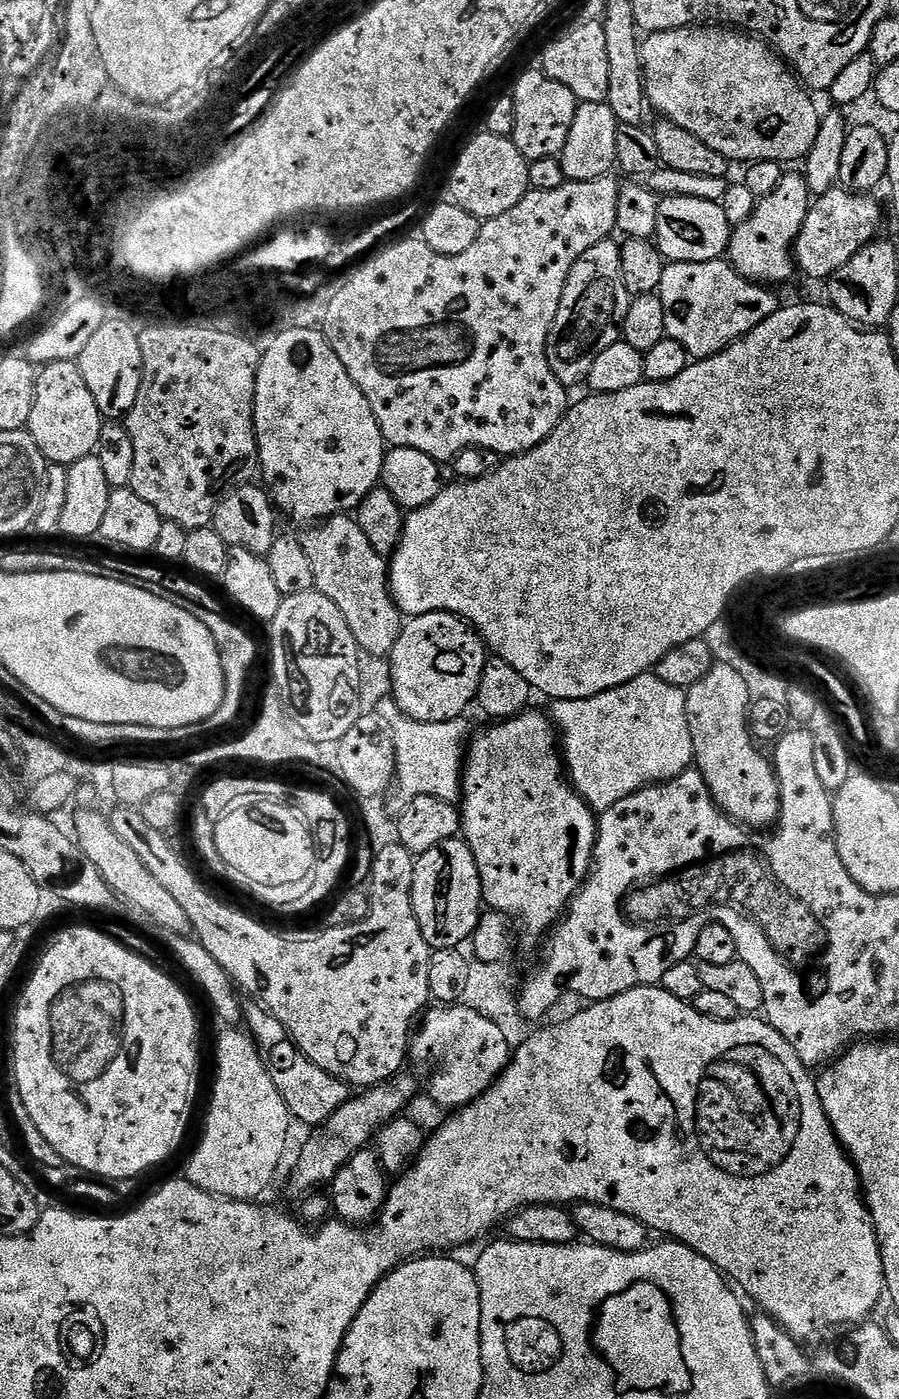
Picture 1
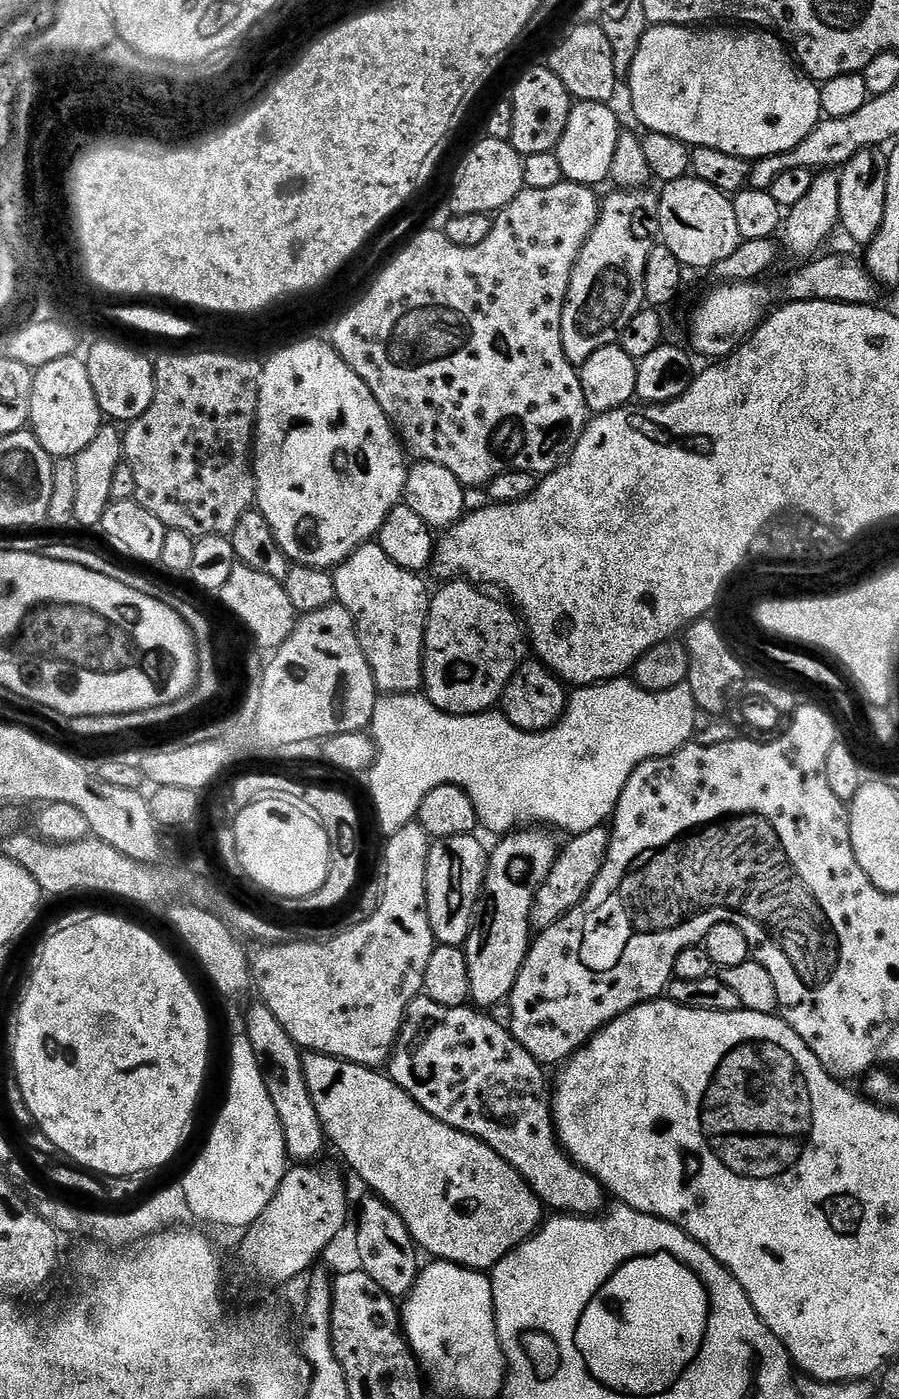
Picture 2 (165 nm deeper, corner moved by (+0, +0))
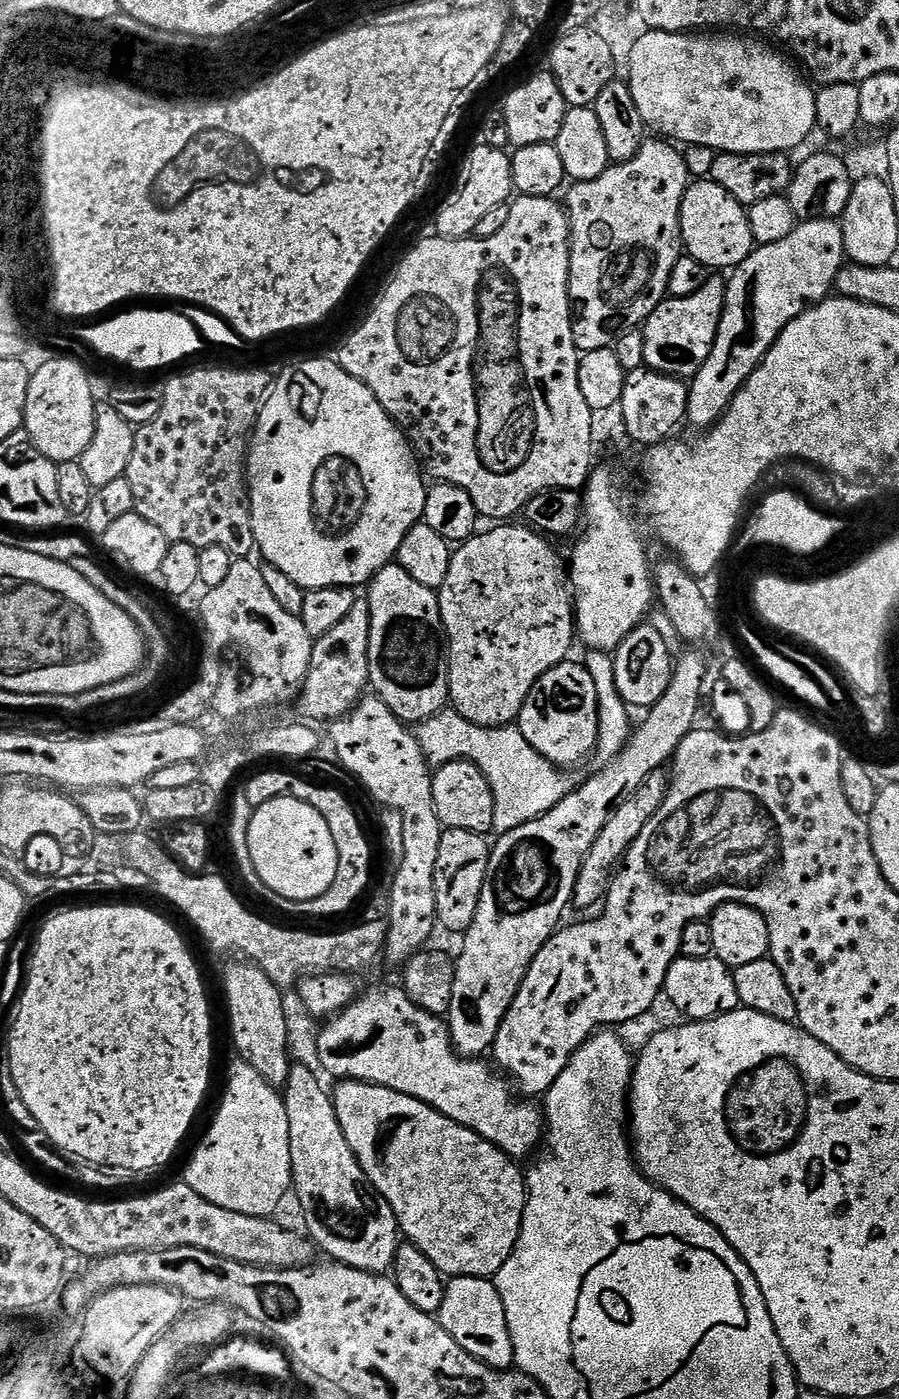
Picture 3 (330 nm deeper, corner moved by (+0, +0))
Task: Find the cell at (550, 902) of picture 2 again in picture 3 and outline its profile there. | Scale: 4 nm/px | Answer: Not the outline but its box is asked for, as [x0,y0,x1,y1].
[574,767,669,908]

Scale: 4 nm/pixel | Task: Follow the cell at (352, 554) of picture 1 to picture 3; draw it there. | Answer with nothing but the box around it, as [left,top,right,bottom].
[366,562,448,726]

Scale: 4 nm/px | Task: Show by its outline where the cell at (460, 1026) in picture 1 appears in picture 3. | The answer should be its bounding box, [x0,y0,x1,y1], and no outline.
[316,987,546,1158]

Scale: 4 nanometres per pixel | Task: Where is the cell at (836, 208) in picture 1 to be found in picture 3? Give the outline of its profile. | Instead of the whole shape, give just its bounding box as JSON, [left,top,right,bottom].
[642,275,726,378]

